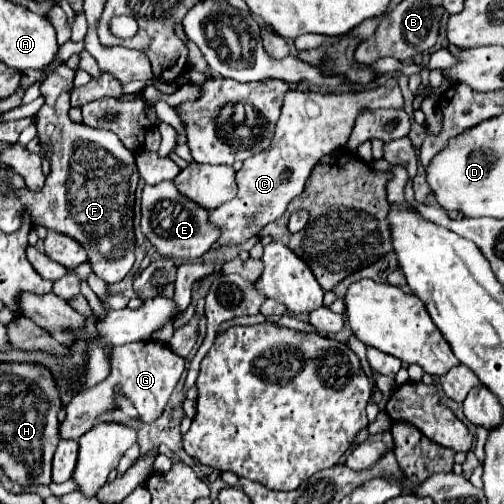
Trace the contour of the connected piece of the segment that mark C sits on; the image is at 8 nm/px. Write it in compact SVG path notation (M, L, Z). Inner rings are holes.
M388 79L382 87L356 93L302 93L294 89L288 91L270 149L244 161L242 169L236 173L238 195L210 213L212 223L222 229L222 235L214 249L244 243L264 225L282 217L288 203L304 191L304 183L310 177L312 167L324 155L330 155L334 149L346 145L360 113L376 111L382 107L402 109L402 103L404 101L396 79Z

